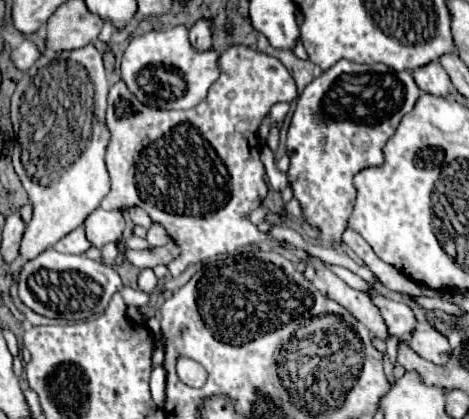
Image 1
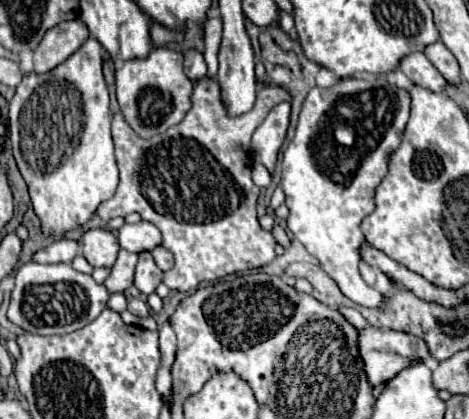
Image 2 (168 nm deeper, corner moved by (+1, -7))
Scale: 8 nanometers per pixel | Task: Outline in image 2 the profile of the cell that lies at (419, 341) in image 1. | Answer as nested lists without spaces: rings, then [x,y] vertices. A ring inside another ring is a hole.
[[[363,329],[359,333],[359,353],[365,361],[365,371],[373,387],[393,379],[401,367],[421,363],[429,357],[425,343],[421,343],[415,335],[401,335],[401,331],[381,333],[379,329]]]

